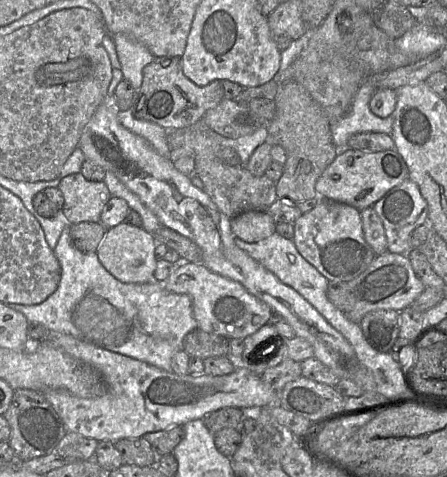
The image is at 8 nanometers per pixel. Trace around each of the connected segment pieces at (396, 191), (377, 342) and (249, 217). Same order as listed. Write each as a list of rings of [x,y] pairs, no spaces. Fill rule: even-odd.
[[[409,178],[389,190],[374,205],[387,239],[388,251],[407,255],[412,231],[428,223],[428,206]]]
[[[377,310],[366,314],[360,322],[367,342],[377,351],[390,353],[399,338],[400,312]]]
[[[246,211],[231,218],[235,237],[246,242],[259,242],[276,232],[276,223],[265,211]]]

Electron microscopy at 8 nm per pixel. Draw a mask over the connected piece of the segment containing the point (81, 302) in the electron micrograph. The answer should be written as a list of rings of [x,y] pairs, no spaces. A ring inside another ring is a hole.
[[[70,224],[62,231],[53,252],[60,264],[58,288],[37,305],[6,304],[22,313],[28,323],[59,332],[105,350],[172,372],[173,356],[183,350],[185,336],[198,328],[192,301],[186,294],[168,291],[156,281],[123,283],[101,264],[96,252],[81,252],[70,239]]]

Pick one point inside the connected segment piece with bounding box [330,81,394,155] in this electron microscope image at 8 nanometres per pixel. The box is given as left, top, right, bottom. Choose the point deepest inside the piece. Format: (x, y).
(359, 118)

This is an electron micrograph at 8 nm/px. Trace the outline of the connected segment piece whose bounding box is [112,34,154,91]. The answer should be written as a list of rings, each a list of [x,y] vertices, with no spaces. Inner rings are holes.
[[[124,34],[112,35],[124,79],[137,91],[142,85],[143,68],[154,59],[154,55],[147,47]]]

